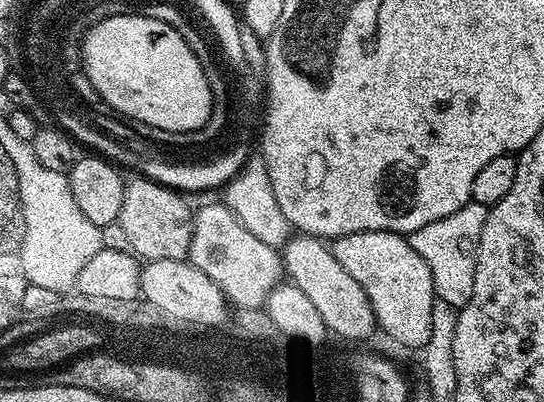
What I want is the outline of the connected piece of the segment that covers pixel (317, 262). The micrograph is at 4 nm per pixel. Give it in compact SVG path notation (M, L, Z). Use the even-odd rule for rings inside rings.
M301 232L293 236L295 238L288 239L286 247L281 247L280 250L285 277L296 288L300 288L300 292L304 292L308 300L312 300L313 307L316 312L320 312L321 319L333 335L338 334L348 340L366 339L376 326L371 318L370 302L361 293L359 285L340 266L323 239Z

